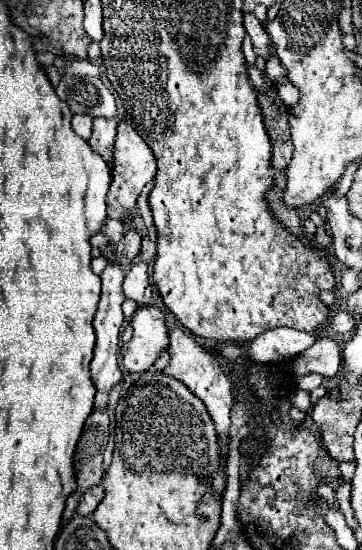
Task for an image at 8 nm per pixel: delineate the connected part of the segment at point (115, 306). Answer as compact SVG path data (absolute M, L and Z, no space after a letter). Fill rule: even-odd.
M107 263L107 267L101 273L103 293L101 293L99 309L97 309L95 319L93 319L97 343L95 343L95 355L93 355L93 361L91 361L91 377L93 377L93 383L97 385L99 391L109 391L123 377L123 373L119 369L119 337L121 337L121 325L123 325L121 303L125 301L125 293L123 293L123 287L121 287L123 277L125 277L125 271L117 263Z

